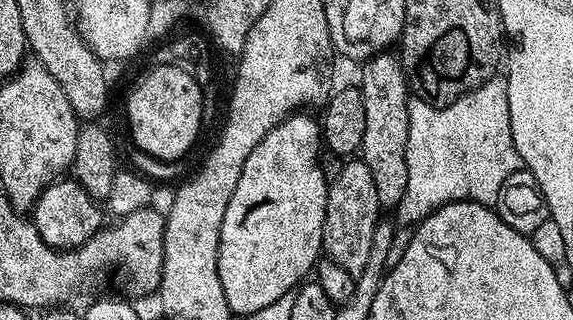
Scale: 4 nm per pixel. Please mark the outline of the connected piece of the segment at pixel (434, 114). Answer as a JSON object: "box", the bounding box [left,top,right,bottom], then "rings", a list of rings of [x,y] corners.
{"box":[393,76,521,227],"rings":[[[506,76],[490,77],[483,85],[461,95],[455,101],[438,107],[417,96],[407,102],[409,107],[409,143],[405,147],[405,167],[409,167],[409,183],[405,183],[405,195],[393,210],[396,226],[414,227],[435,213],[443,205],[454,201],[472,201],[478,205],[494,206],[499,200],[501,183],[521,168],[517,147],[509,127],[509,95]]]}

